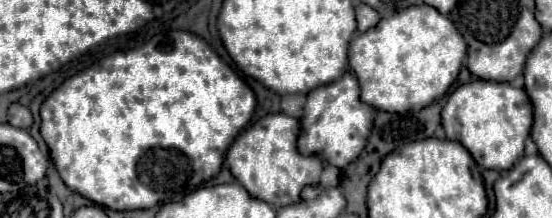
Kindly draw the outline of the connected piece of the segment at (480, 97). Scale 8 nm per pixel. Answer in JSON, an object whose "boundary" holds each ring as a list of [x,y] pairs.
{"boundary":[[[473,80],[457,86],[441,110],[445,136],[461,142],[477,166],[485,170],[509,170],[521,156],[533,124],[533,106],[523,88],[497,84],[489,80]]]}

